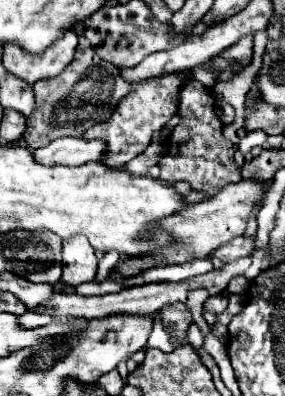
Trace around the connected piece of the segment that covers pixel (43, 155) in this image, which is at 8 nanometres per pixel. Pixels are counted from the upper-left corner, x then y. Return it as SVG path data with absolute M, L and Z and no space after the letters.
M61 137L49 143L47 147L41 147L33 151L37 155L37 161L41 163L65 163L65 165L83 165L89 161L101 161L105 155L105 143L99 139L87 141L87 139L73 139L73 137Z

